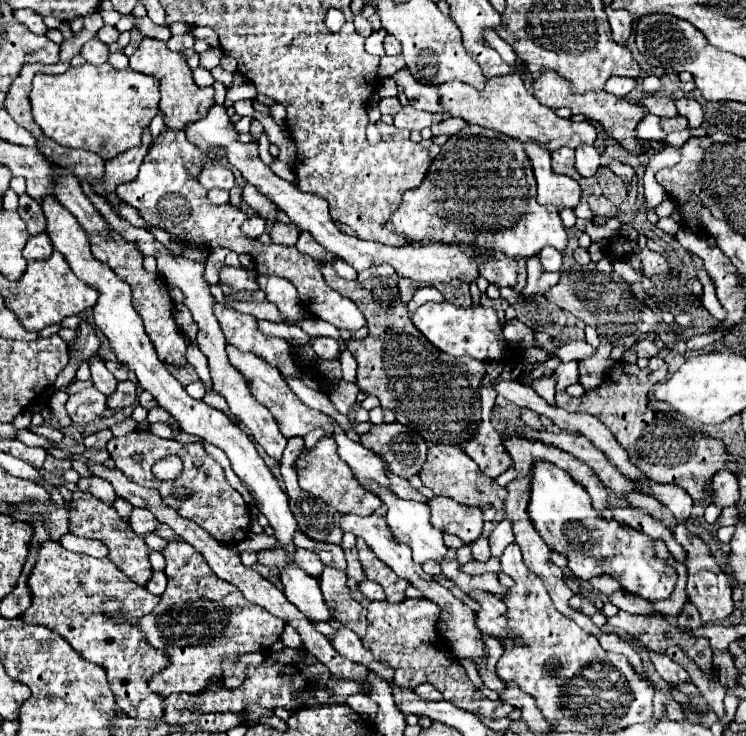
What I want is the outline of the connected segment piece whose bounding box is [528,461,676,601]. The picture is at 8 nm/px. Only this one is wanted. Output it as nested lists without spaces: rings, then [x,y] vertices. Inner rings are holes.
[[[536,461],[532,465],[530,477],[528,515],[532,519],[532,525],[552,551],[568,557],[568,569],[576,577],[590,579],[600,573],[610,573],[624,591],[640,595],[648,601],[666,599],[672,593],[676,571],[668,569],[660,559],[656,559],[652,551],[652,539],[648,535],[596,515],[584,487],[580,487],[566,471],[548,461]],[[600,559],[608,559],[604,567],[598,565]]]

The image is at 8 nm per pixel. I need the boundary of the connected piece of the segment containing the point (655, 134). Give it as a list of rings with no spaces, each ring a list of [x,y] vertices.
[[[648,114],[636,127],[637,137],[643,140],[665,140],[666,133],[660,128],[661,119]]]

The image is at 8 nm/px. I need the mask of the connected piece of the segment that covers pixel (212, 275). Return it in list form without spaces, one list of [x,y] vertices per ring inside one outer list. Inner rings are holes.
[[[218,247],[210,249],[210,257],[208,257],[208,261],[206,261],[206,271],[204,271],[204,273],[206,273],[204,279],[208,279],[210,285],[218,283],[218,271],[220,271],[222,265],[242,268],[236,253],[228,251],[228,249],[218,249]]]

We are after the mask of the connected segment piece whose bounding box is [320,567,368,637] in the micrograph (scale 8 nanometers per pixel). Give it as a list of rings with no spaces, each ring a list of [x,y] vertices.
[[[324,567],[324,575],[320,577],[320,589],[332,617],[340,621],[344,627],[352,629],[356,635],[364,637],[368,629],[366,611],[352,597],[346,573],[334,567]]]

